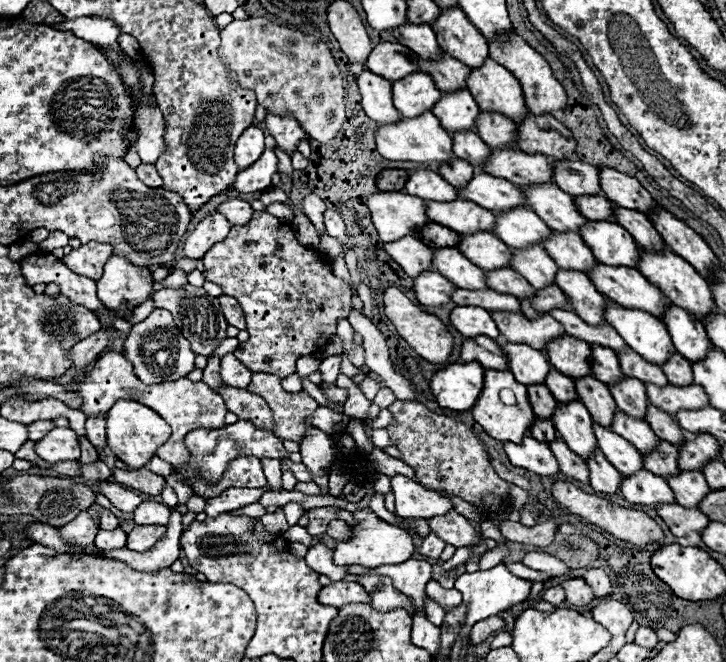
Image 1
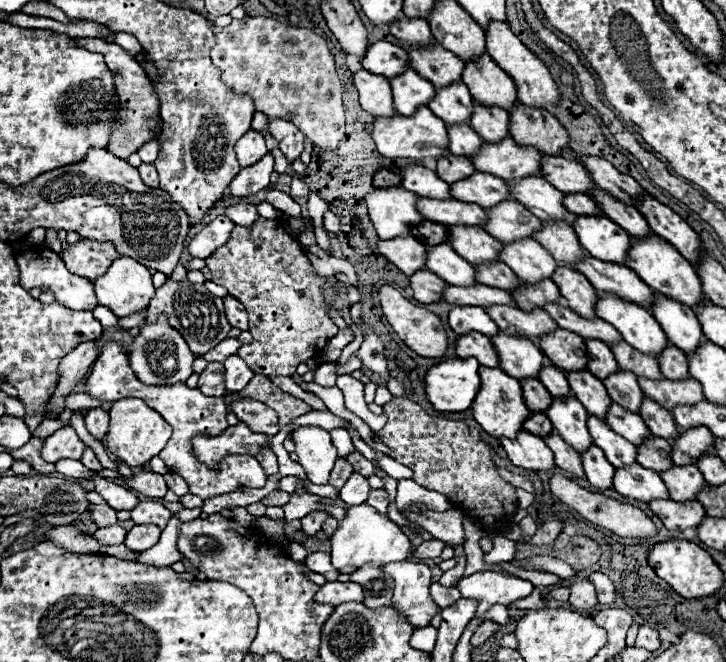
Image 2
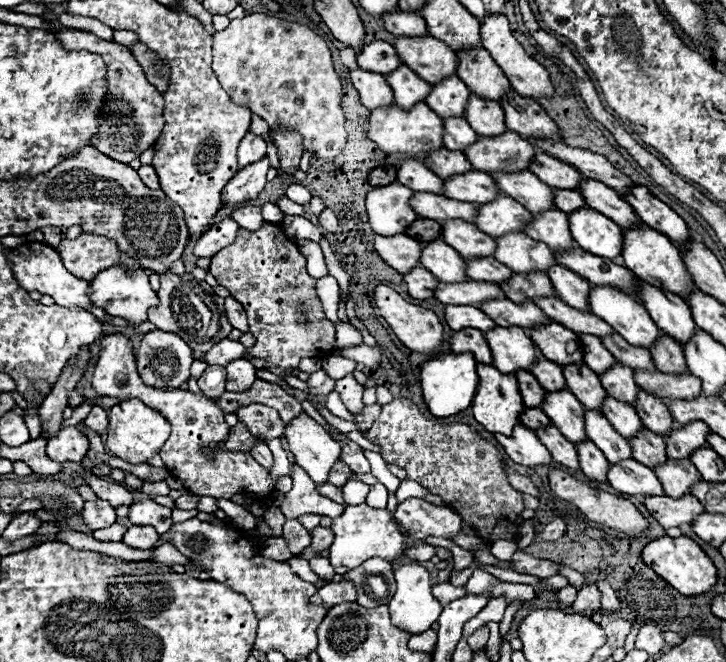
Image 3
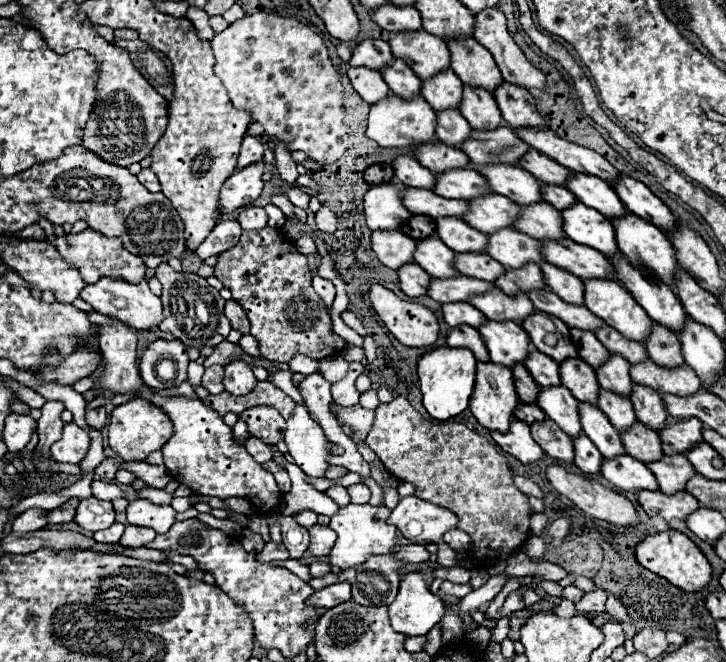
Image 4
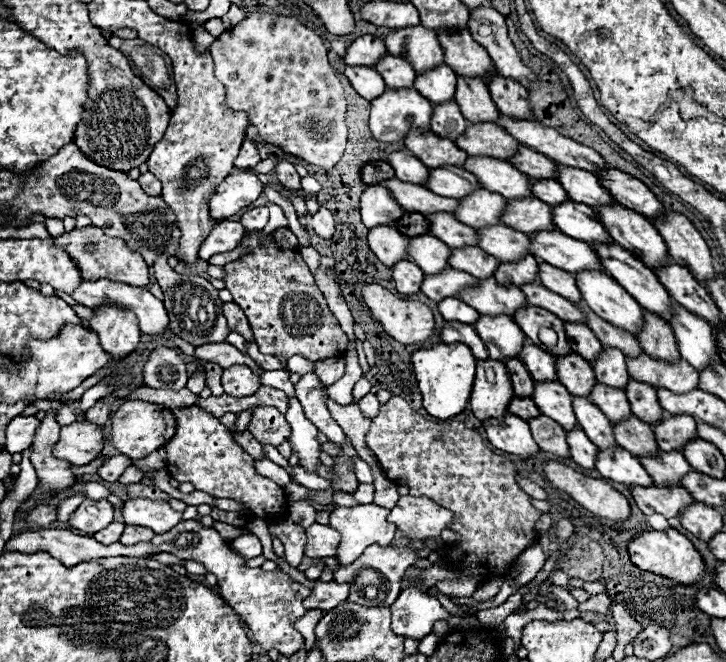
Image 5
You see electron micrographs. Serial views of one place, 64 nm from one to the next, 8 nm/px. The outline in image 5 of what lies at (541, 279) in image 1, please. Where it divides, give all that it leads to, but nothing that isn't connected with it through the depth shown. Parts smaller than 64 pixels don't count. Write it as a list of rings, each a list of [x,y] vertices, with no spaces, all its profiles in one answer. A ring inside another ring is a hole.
[[[492,224],[476,230],[478,246],[500,262],[516,262],[528,254],[528,236],[504,224]]]

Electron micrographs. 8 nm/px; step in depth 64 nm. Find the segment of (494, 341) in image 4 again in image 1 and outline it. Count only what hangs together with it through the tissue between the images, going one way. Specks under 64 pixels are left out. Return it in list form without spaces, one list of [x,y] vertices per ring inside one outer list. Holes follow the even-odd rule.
[[[498,340],[498,344],[502,346],[508,358],[508,370],[514,374],[518,382],[544,384],[544,378],[552,366],[548,364],[548,358],[544,356],[542,350],[532,350],[532,346],[504,340]]]

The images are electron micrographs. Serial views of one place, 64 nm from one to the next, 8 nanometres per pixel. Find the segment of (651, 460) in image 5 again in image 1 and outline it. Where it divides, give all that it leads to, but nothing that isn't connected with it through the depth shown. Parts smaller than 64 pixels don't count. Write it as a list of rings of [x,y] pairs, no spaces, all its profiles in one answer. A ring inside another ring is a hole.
[[[684,470],[680,474],[666,476],[666,482],[670,484],[676,502],[686,508],[696,508],[700,498],[704,498],[704,494],[710,490],[700,470]]]

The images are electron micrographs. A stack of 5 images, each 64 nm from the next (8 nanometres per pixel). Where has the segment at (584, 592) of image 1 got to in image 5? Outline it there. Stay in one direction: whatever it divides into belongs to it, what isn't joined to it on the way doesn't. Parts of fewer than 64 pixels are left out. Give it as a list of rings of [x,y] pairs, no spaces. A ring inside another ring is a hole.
[[[606,594],[592,596],[586,602],[580,602],[580,612],[598,612],[598,614],[608,614],[610,610],[610,598]]]

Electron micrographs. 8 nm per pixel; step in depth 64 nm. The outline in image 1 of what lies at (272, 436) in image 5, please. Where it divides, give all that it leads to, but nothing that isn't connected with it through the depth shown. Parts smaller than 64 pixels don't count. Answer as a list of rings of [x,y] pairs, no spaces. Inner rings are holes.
[[[222,386],[220,396],[224,398],[230,412],[234,412],[238,418],[248,418],[256,428],[262,428],[262,430],[274,428],[272,410],[260,396],[248,394],[246,390],[236,390],[236,388],[228,390],[228,388],[230,386]]]

